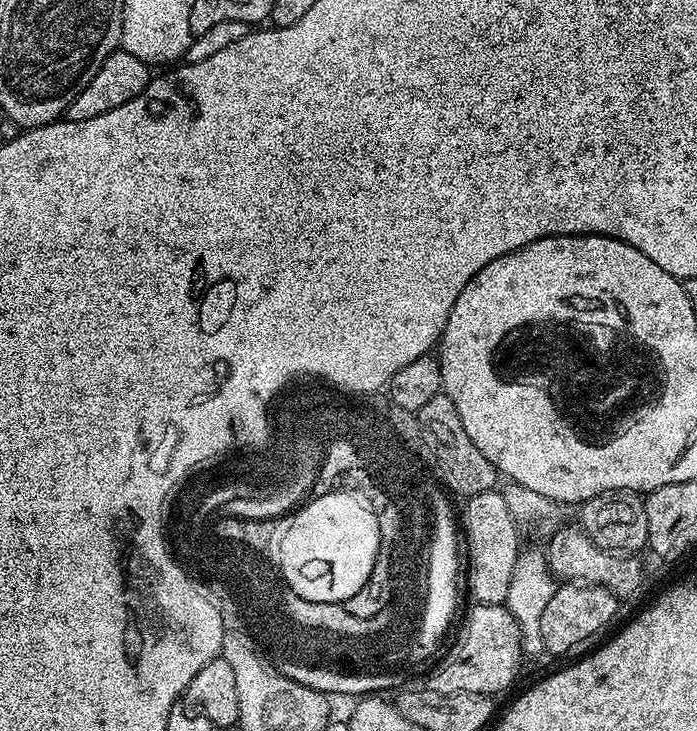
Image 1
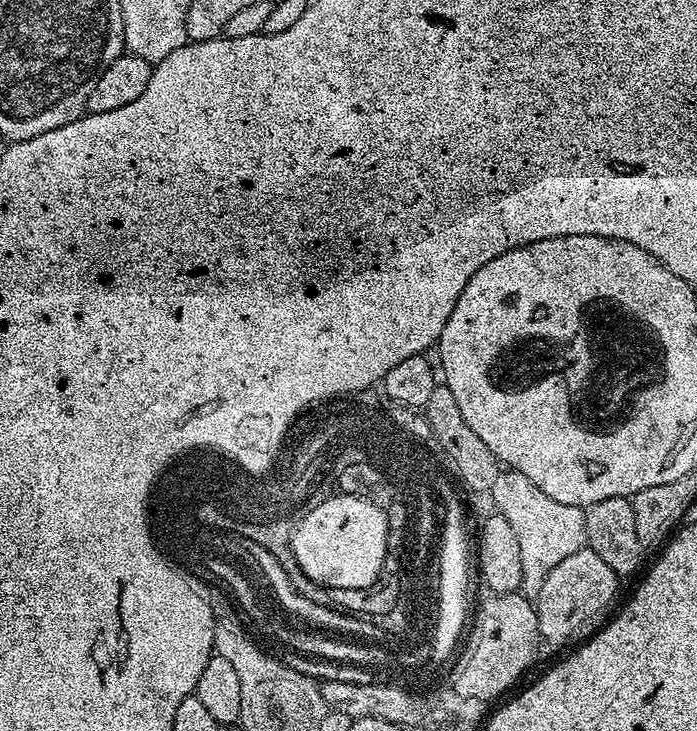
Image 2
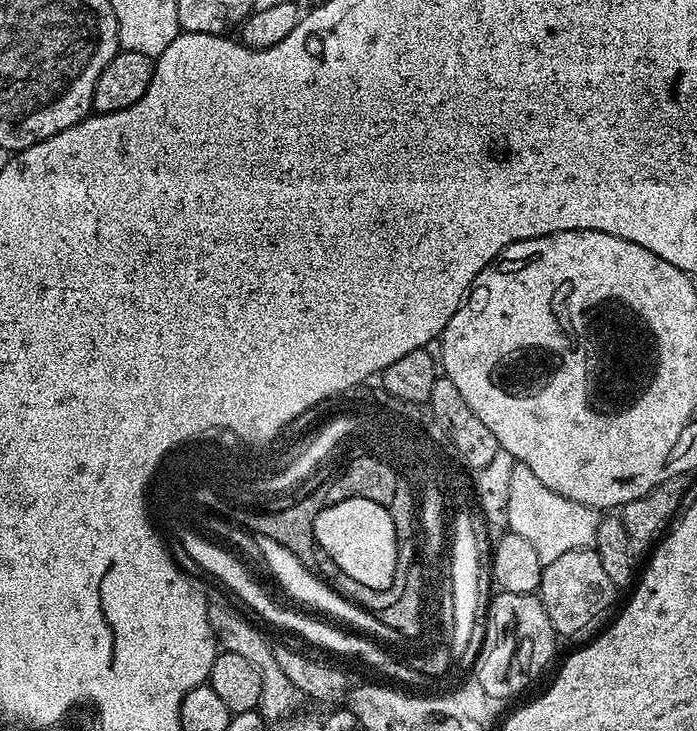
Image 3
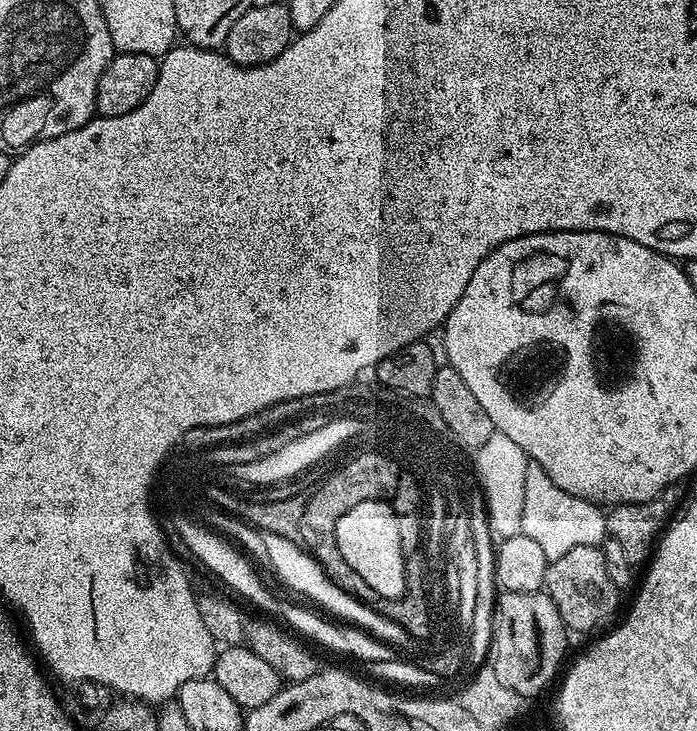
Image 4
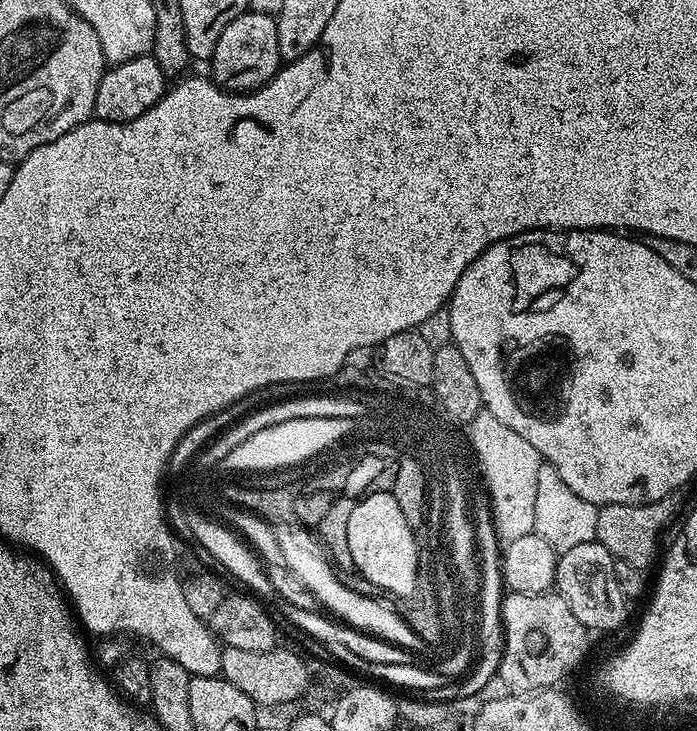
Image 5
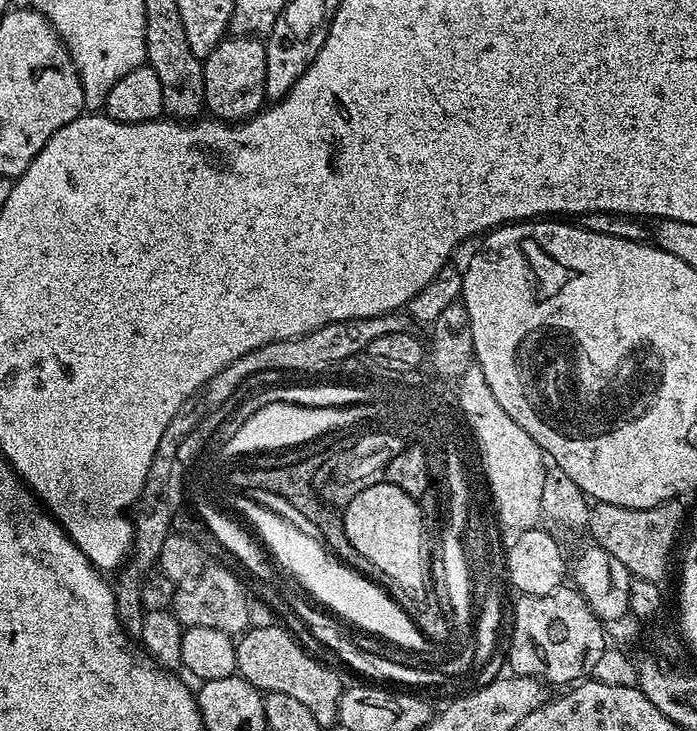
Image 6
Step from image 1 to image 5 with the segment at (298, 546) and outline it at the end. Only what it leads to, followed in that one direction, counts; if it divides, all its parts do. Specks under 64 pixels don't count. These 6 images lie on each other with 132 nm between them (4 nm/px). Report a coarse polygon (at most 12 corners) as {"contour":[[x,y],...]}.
{"contour":[[391,491],[354,506],[355,571],[396,598],[418,568],[417,533]]}

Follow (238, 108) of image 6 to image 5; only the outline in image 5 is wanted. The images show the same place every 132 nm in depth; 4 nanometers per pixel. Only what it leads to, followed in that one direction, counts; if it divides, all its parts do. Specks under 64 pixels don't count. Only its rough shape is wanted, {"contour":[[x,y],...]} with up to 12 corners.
{"contour":[[249,10],[214,46],[211,79],[255,92],[282,67],[276,17]]}

